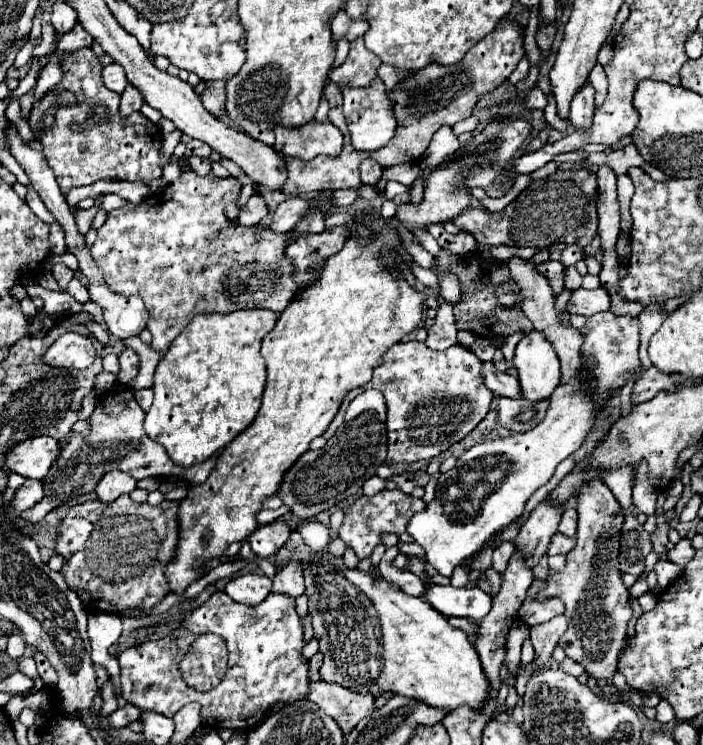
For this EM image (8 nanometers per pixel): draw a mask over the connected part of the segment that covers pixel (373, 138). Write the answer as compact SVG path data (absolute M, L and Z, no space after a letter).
M376 80L368 88L346 88L346 92L342 92L342 96L344 96L342 110L344 110L346 122L348 122L352 146L356 150L364 150L364 152L374 152L378 148L384 148L396 132L396 118L390 108L390 100L386 98L382 80Z

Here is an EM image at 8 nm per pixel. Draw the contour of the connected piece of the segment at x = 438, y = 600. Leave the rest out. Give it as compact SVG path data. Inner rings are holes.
M432 584L424 590L422 598L444 616L470 616L472 622L482 622L482 618L490 612L492 606L492 596L482 592L480 588L468 590Z

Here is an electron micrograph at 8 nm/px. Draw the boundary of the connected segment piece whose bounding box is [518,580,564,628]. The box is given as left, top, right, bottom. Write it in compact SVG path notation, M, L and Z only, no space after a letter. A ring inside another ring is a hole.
M534 580L532 586L528 588L528 596L526 596L524 604L518 610L518 620L524 622L530 628L538 626L542 622L548 622L550 618L554 618L554 616L558 616L558 614L564 612L564 606L562 606L560 600L548 600L544 604L540 604L540 602L534 600L536 592L542 590L544 586L546 586L546 580Z

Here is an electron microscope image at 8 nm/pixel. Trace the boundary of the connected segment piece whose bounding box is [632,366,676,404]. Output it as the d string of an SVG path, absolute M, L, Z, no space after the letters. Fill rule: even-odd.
M656 366L648 368L640 380L636 380L636 386L634 386L634 396L632 396L632 402L634 404L640 404L640 402L646 402L650 398L654 398L658 392L662 390L668 390L672 392L676 386L672 382L672 376L666 374L666 372L660 372L656 370Z

